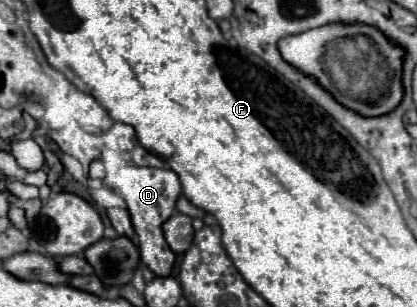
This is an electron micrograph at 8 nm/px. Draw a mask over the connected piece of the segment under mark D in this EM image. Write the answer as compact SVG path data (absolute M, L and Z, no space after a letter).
M122 165L122 167L108 167L104 183L128 203L128 211L132 215L134 229L138 233L138 247L142 253L142 263L148 265L158 277L170 277L172 267L174 267L174 251L168 247L164 239L162 223L174 213L174 205L180 195L178 175L172 169Z

